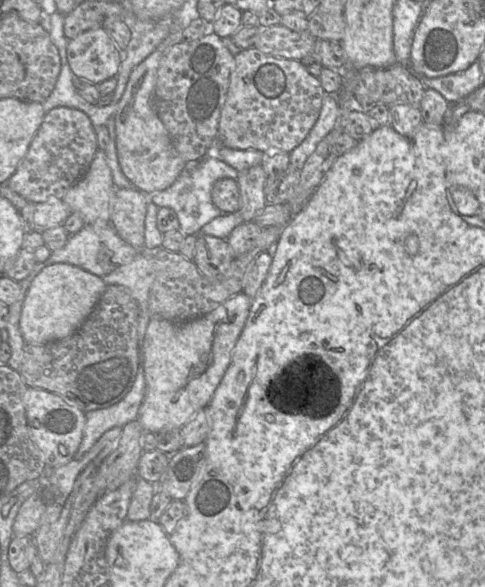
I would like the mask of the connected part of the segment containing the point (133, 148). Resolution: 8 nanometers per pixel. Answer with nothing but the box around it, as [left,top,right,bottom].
[114,22,186,195]

